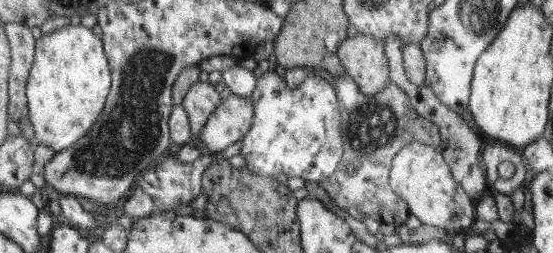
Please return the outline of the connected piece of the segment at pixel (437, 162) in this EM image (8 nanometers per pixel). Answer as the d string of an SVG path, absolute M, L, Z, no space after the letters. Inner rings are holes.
M420 141L406 144L394 158L390 184L393 191L401 196L406 203L409 203L411 214L418 218L420 223L440 229L458 229L458 227L465 228L466 225L471 225L472 215L475 214L472 213L470 199L466 197L466 193L460 188L460 185L456 181L452 181L448 165L442 161L442 155L438 153L438 148L435 145Z

